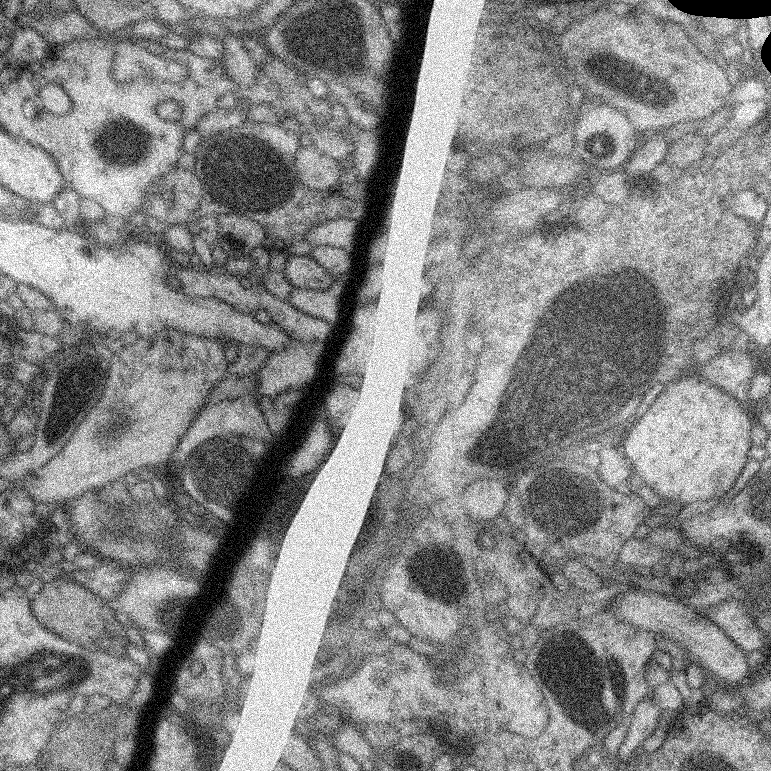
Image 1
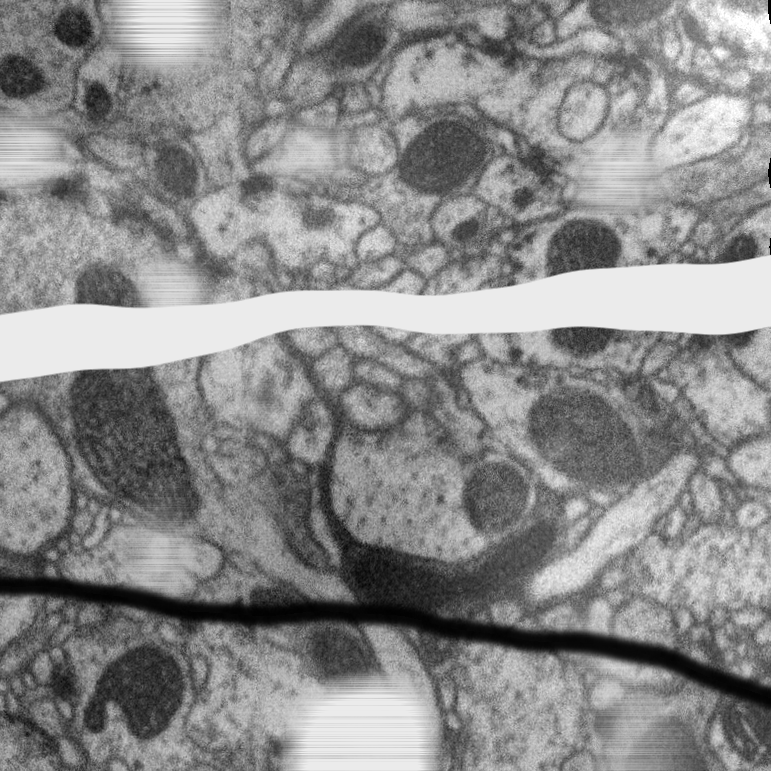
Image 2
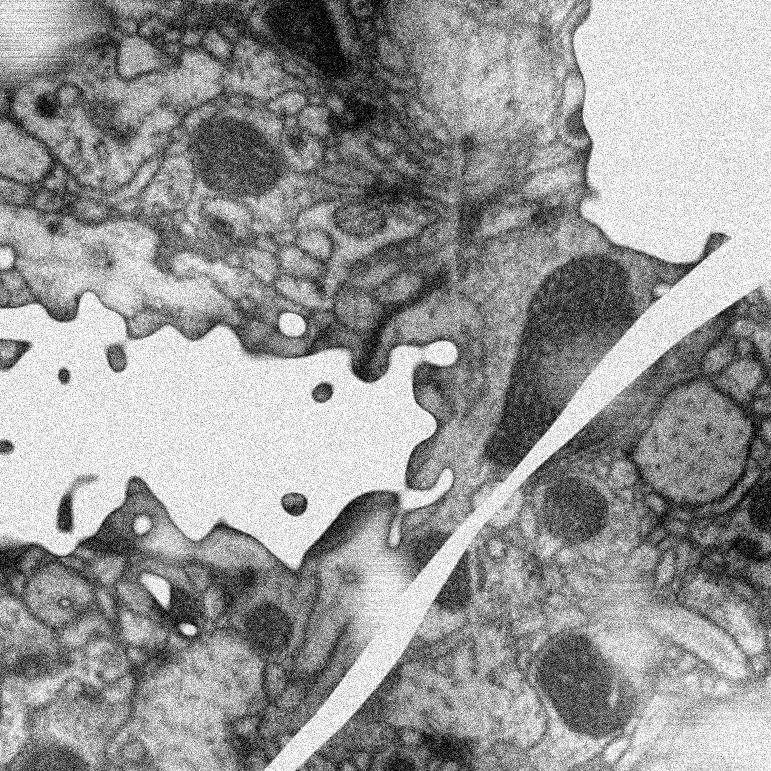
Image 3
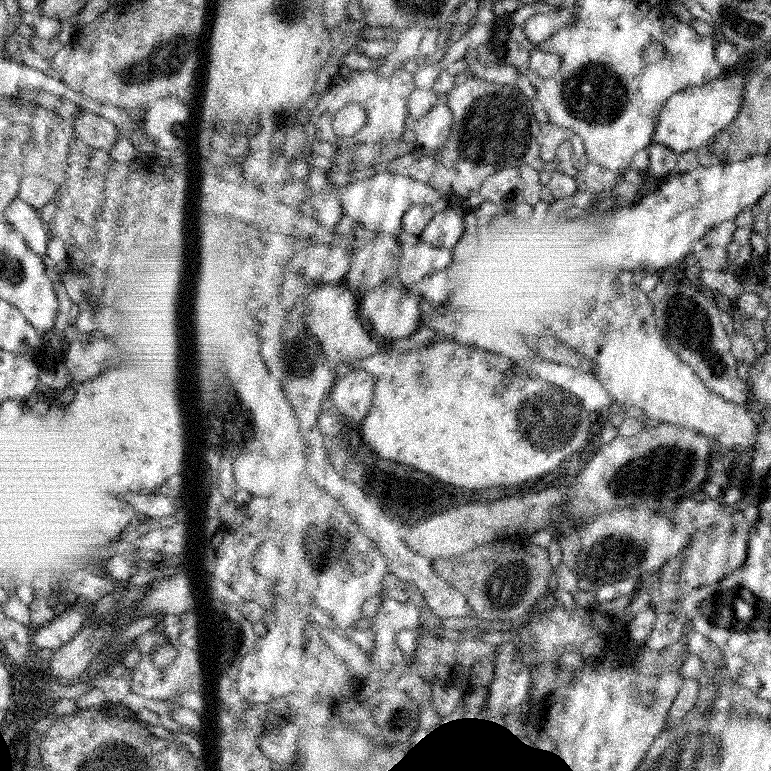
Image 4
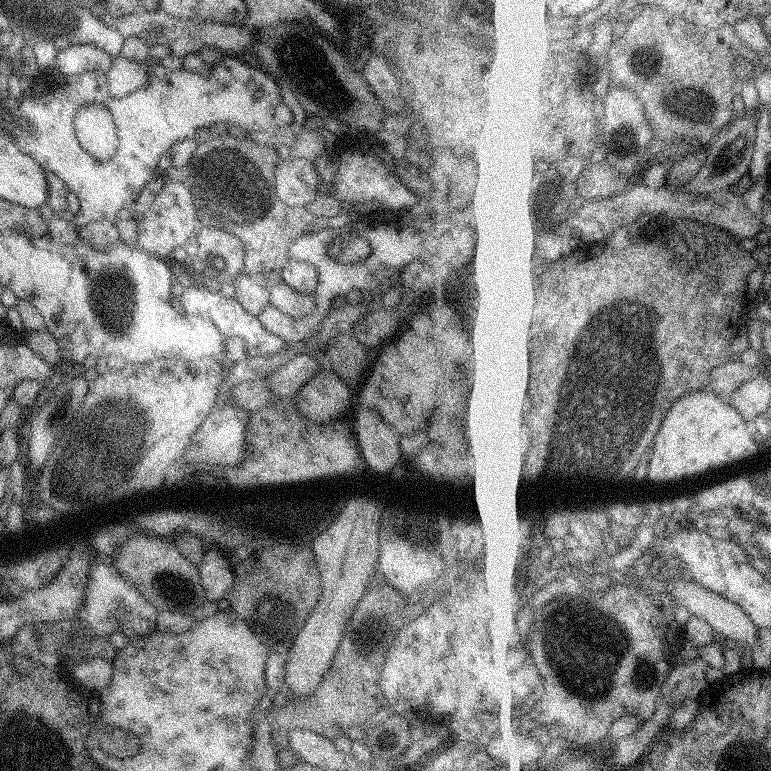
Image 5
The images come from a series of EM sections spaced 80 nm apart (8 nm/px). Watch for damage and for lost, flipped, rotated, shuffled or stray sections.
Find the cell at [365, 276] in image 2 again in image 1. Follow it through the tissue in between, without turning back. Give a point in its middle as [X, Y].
[301, 272]

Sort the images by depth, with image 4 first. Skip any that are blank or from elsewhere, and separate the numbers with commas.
4, 1, 3, 5, 2

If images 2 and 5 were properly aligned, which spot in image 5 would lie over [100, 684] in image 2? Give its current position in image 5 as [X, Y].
[638, 642]

